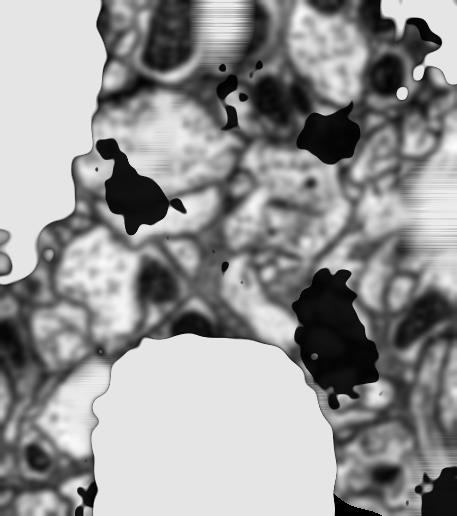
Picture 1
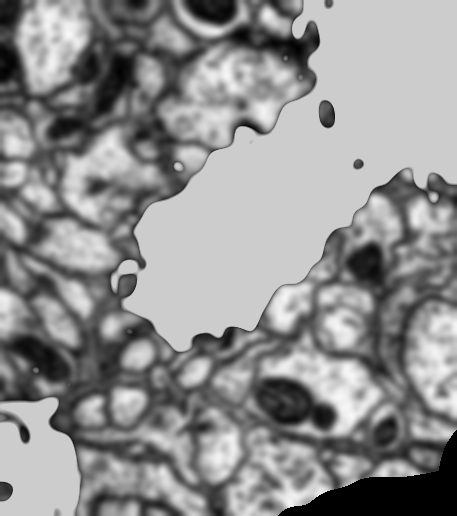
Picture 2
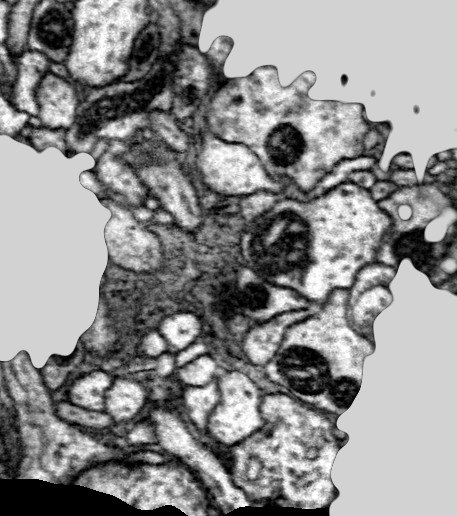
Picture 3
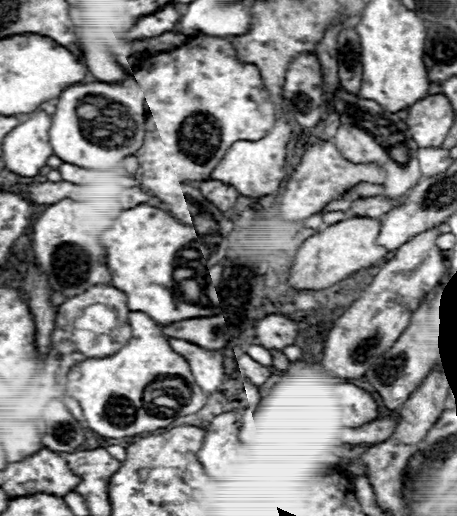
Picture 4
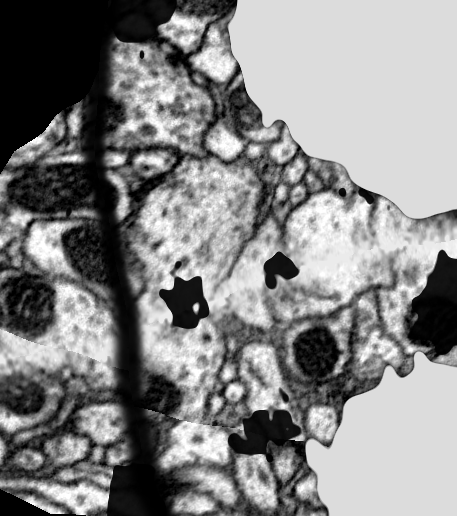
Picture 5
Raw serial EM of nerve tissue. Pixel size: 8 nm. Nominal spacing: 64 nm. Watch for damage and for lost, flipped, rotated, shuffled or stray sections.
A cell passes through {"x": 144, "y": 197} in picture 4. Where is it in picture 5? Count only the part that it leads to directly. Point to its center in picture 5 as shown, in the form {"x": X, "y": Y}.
{"x": 298, "y": 194}

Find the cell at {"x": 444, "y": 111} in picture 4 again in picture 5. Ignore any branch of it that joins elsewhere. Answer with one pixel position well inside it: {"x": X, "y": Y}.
{"x": 106, "y": 425}

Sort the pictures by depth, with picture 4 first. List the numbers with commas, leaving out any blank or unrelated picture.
4, 3, 2, 1, 5

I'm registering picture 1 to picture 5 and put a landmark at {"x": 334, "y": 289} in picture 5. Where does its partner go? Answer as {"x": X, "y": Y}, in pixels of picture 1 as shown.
{"x": 135, "y": 323}

